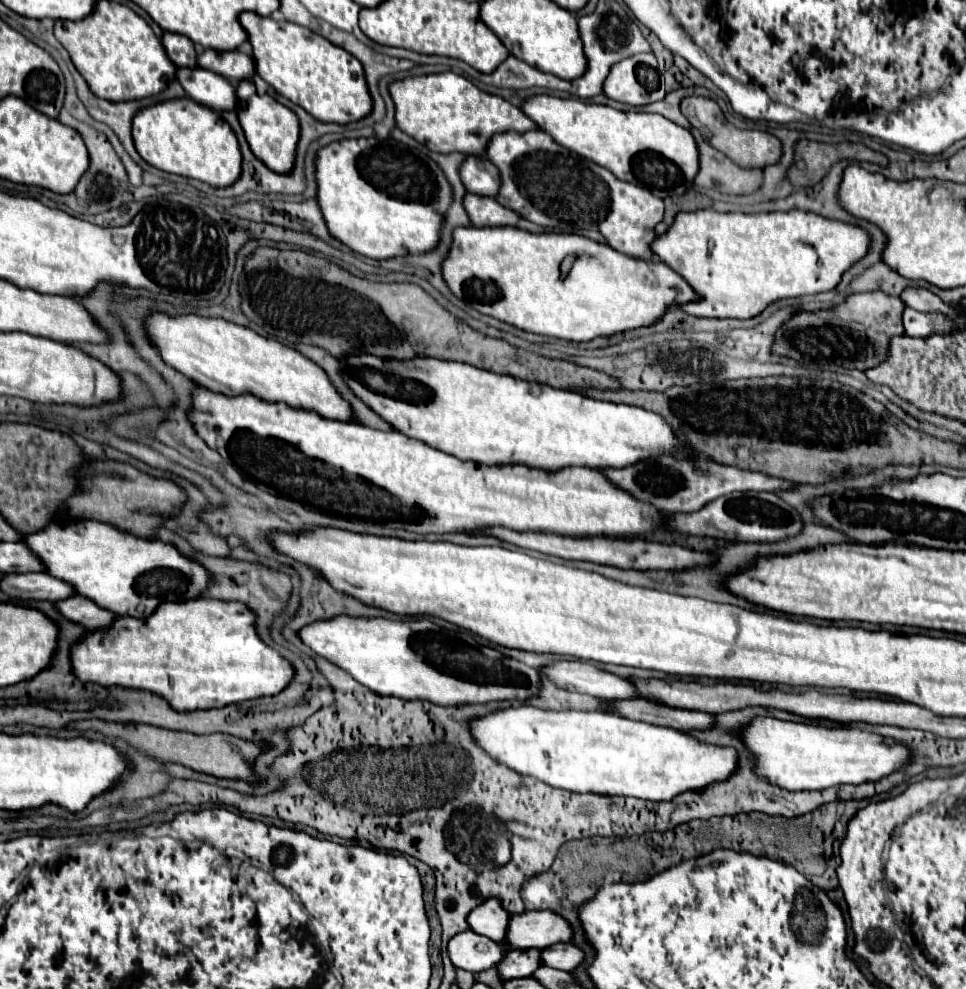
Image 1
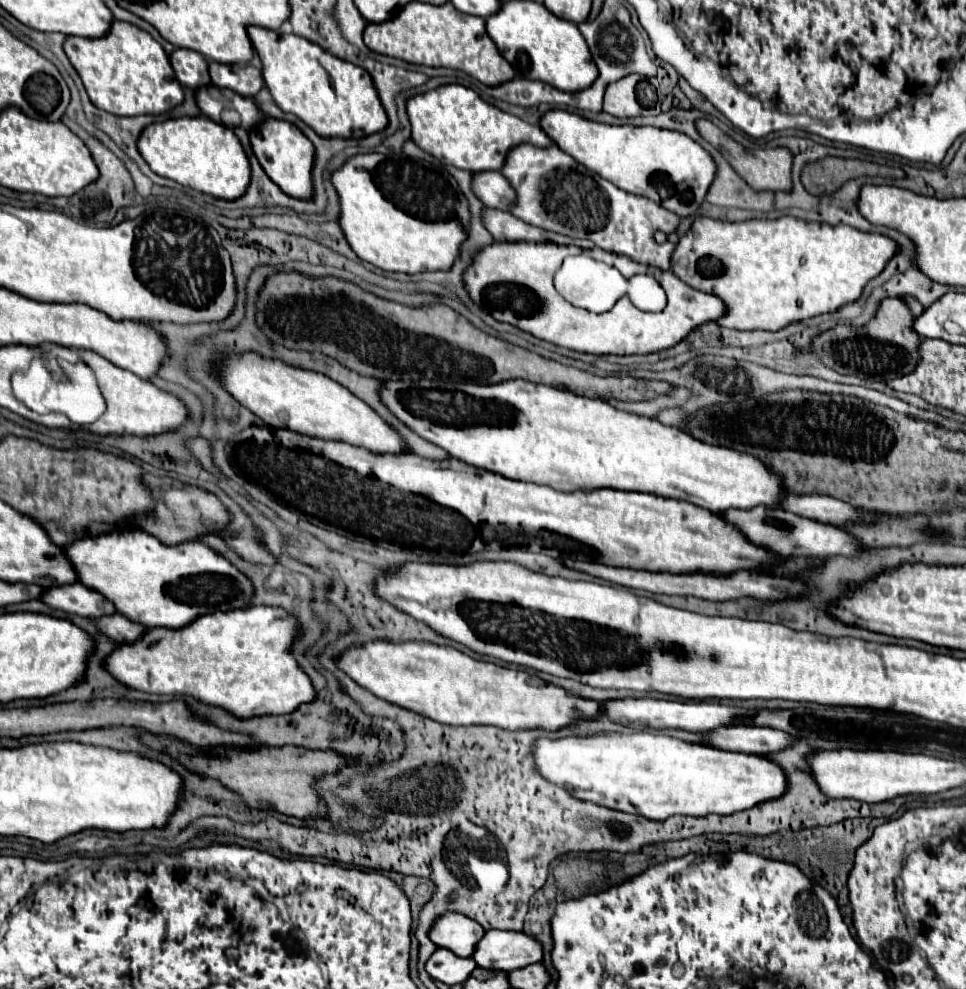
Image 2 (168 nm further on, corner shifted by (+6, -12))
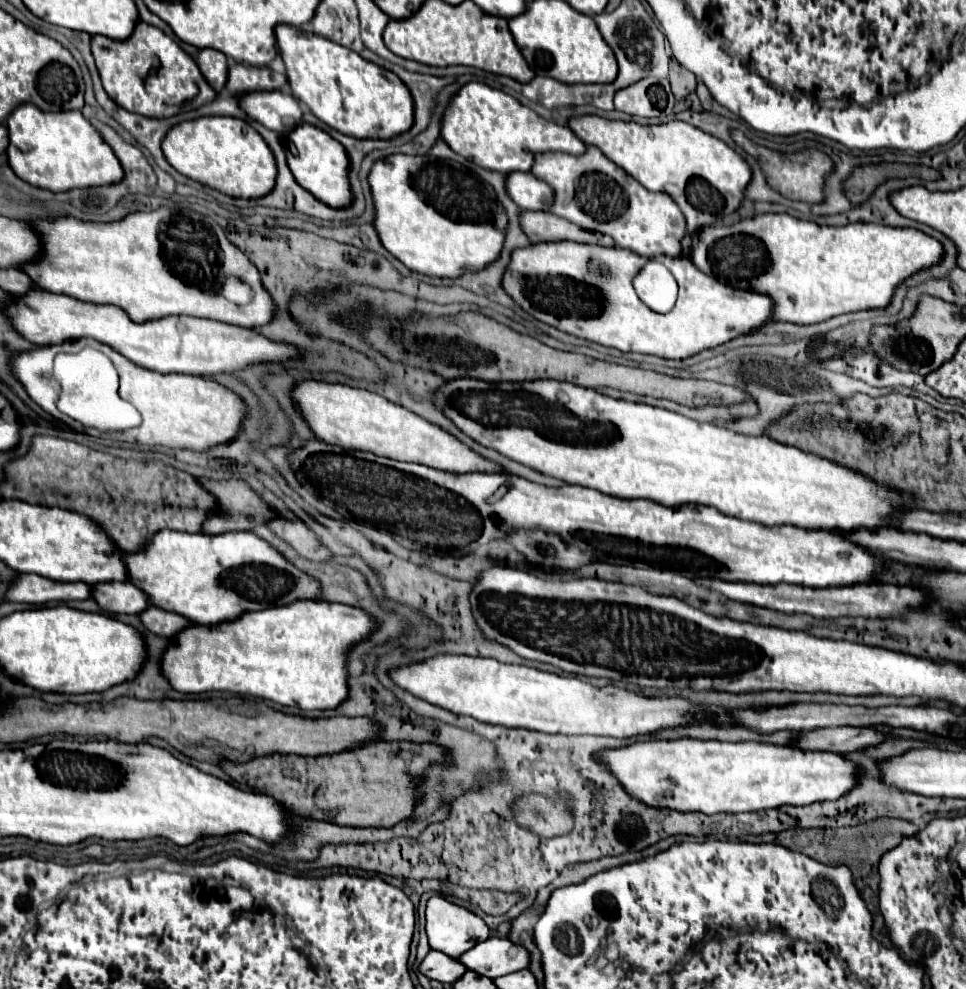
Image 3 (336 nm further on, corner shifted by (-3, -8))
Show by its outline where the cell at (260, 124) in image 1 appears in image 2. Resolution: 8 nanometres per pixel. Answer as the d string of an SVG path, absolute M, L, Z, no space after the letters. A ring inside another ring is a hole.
M273 119L265 121L261 129L255 129L255 133L249 133L249 141L253 145L253 153L261 167L265 169L267 177L287 195L309 199L311 195L311 169L313 169L313 143L289 121Z

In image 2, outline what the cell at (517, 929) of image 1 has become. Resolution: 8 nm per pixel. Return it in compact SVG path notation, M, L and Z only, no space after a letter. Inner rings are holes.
M487 931L471 955L477 967L499 969L511 973L513 969L539 963L543 959L543 945L523 931Z

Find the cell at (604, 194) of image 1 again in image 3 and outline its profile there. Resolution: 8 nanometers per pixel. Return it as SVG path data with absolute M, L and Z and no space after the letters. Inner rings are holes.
M588 147L584 155L568 153L540 153L532 173L552 185L556 201L552 213L588 229L610 235L618 247L630 249L642 257L682 253L682 239L686 235L686 219L672 197L666 193L654 193L642 187L622 167L612 163L598 147Z

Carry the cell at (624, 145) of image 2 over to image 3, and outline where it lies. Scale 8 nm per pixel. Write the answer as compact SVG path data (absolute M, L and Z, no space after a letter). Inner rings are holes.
M586 115L570 119L568 125L586 145L598 147L610 161L620 165L646 189L668 193L682 209L688 227L692 229L714 225L724 215L738 211L746 183L752 179L750 165L732 147L682 121L646 127Z

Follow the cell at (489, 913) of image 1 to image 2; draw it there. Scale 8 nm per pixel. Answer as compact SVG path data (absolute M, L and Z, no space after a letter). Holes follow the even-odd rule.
M445 913L435 921L429 937L435 945L453 951L459 957L473 955L477 941L485 935L485 929L461 913Z

